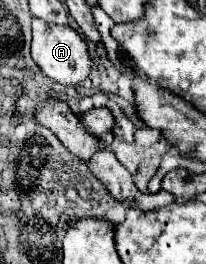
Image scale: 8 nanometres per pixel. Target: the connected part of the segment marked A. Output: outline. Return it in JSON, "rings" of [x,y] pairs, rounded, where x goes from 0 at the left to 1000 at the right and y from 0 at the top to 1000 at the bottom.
{"rings":[[[160,64],[160,155],[150,155],[150,216],[189,246],[189,261],[257,307],[306,322],[383,322],[442,277],[442,216],[422,186],[422,155],[335,95],[238,95],[209,72]]]}

